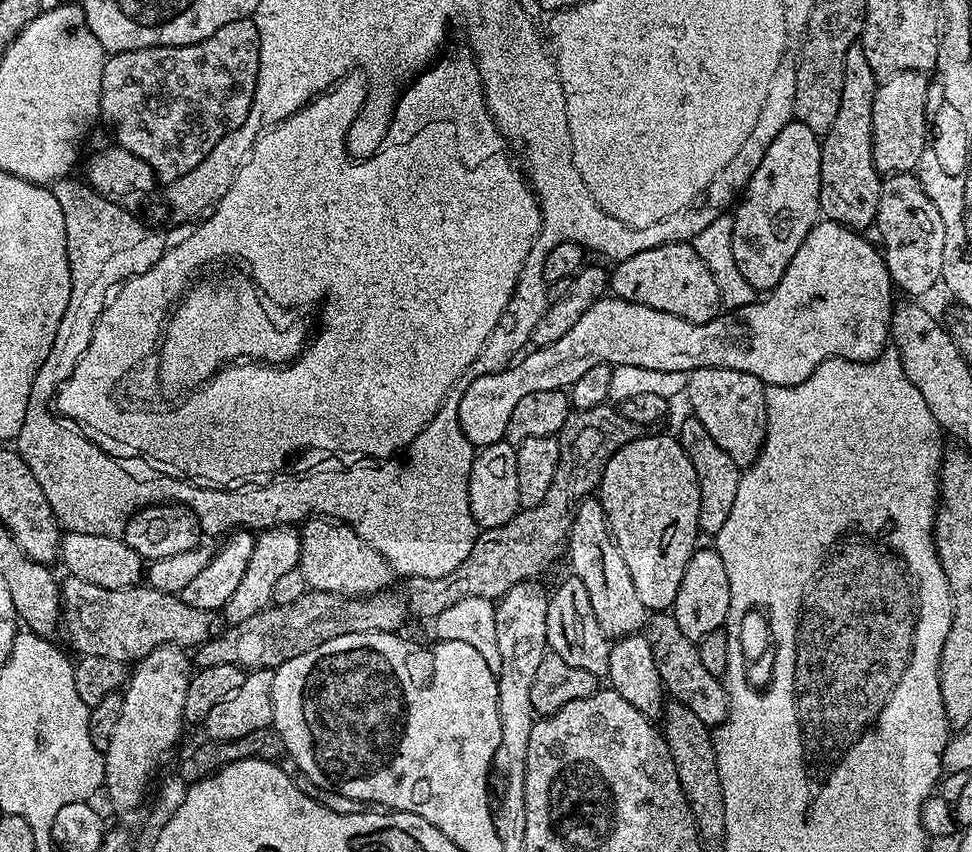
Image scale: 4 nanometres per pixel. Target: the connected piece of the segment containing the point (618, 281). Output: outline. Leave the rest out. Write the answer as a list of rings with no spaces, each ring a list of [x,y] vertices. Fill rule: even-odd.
[[[688,242],[660,245],[619,261],[610,272],[610,292],[611,295],[620,296],[624,300],[638,302],[654,310],[662,310],[666,314],[674,314],[678,318],[686,318],[686,322],[695,324],[710,322],[722,308],[715,272],[706,270],[706,262],[698,258]]]

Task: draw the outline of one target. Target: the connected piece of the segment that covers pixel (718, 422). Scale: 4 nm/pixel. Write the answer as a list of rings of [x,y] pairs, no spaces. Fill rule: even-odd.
[[[699,368],[687,373],[688,386],[686,399],[692,407],[691,415],[702,426],[726,454],[743,470],[755,462],[764,444],[764,427],[766,426],[766,402],[764,389],[766,385],[754,374],[729,368]]]

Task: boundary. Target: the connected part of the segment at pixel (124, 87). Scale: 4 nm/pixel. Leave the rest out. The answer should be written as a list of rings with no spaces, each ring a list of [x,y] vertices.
[[[252,18],[230,22],[214,30],[214,34],[202,42],[180,44],[177,48],[143,48],[111,53],[104,61],[100,87],[103,123],[112,127],[115,143],[127,145],[132,152],[148,160],[164,180],[171,180],[196,164],[208,149],[214,150],[227,132],[243,126],[254,98],[259,57],[258,30]]]

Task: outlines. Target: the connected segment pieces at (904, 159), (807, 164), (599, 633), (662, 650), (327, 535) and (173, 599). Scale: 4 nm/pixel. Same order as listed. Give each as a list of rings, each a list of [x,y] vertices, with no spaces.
[[[899,72],[877,83],[872,115],[872,162],[881,174],[915,173],[930,135],[926,110],[929,77],[922,72]]]
[[[791,119],[778,138],[770,142],[748,185],[734,208],[734,262],[740,264],[742,278],[757,293],[767,294],[782,282],[790,258],[818,222],[820,216],[821,137],[801,120]]]
[[[565,575],[566,578],[548,598],[546,614],[546,634],[548,648],[558,654],[570,666],[579,666],[582,670],[590,670],[597,678],[607,677],[610,666],[610,640],[605,636],[602,626],[598,626],[598,618],[594,618],[594,609],[590,607],[590,596],[586,594],[586,586],[577,576]]]
[[[667,611],[649,615],[646,620],[646,635],[650,642],[650,650],[654,654],[654,662],[658,666],[660,680],[664,683],[664,691],[671,699],[682,702],[702,718],[709,726],[719,726],[728,719],[728,695],[724,685],[717,677],[710,674],[698,662],[696,644],[678,630],[678,622]]]
[[[309,518],[299,529],[302,578],[314,592],[339,596],[373,596],[393,583],[394,573],[382,554],[374,550],[349,524],[327,518]]]
[[[68,576],[60,590],[60,606],[62,609],[62,628],[68,631],[68,640],[72,648],[80,656],[101,656],[114,658],[121,662],[138,662],[150,650],[162,644],[179,644],[181,646],[199,646],[213,635],[213,613],[200,612],[194,606],[186,606],[179,595],[162,593],[147,586],[133,586],[106,590],[102,586],[94,586],[90,582],[82,582],[82,578]]]

